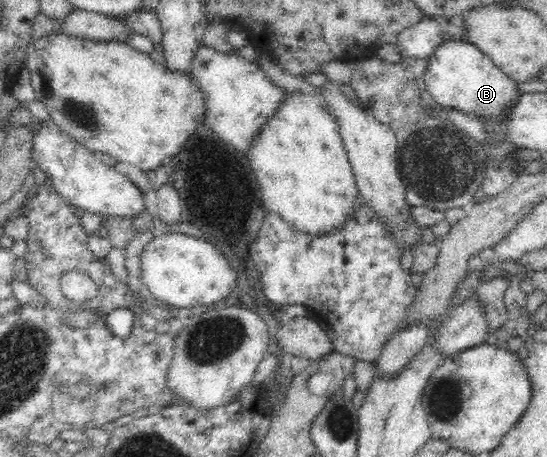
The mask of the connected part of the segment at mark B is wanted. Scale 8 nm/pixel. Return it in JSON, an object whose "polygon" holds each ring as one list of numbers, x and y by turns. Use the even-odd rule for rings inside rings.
{"polygon":[[443,36,431,56,427,57,423,82,436,104,494,122,505,118,503,112,513,104,515,96,520,92,515,81,495,66,473,43,450,36]]}

